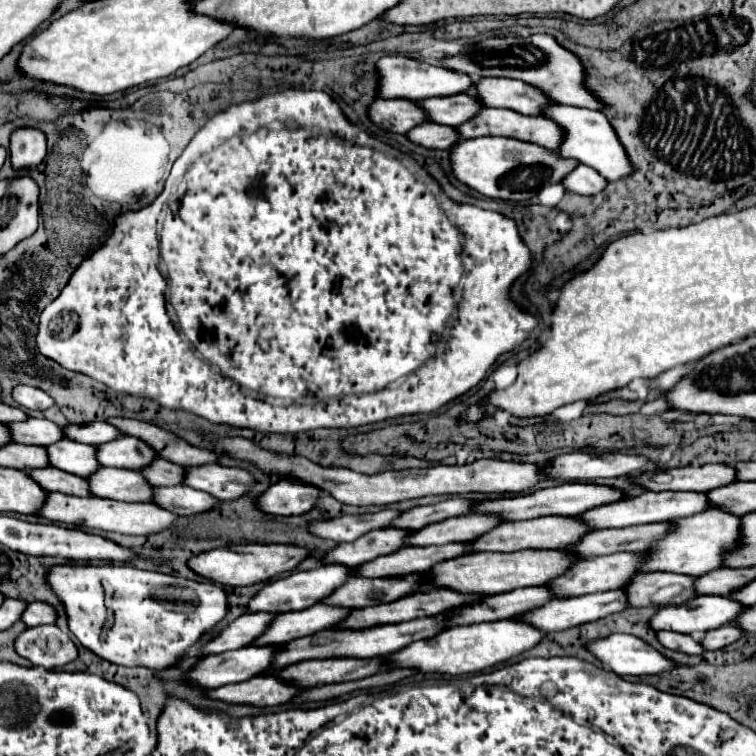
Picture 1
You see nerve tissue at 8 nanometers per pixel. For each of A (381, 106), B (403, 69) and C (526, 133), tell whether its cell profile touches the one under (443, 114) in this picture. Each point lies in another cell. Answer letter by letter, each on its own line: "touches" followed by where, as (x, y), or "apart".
A: touches (424, 110)
B: touches (445, 95)
C: touches (470, 118)

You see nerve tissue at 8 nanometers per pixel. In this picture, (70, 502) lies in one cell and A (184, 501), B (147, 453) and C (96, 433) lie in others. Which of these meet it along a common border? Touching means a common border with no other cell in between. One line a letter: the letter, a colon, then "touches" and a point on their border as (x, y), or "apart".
A: touches (167, 509)
B: apart
C: apart

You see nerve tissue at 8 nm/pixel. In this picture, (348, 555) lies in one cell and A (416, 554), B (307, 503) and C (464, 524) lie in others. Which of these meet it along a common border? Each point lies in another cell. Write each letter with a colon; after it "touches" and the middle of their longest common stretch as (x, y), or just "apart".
A: touches (380, 557)
B: apart
C: touches (409, 537)

